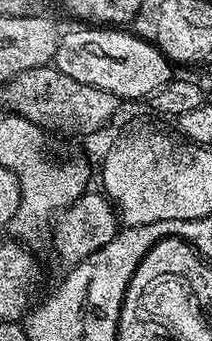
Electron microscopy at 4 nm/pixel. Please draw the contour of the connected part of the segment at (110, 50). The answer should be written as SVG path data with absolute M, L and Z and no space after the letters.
M75 26L72 32L64 31L59 37L53 67L73 82L109 90L122 101L154 97L156 92L173 79L173 65L161 49L136 36L134 31L120 30L115 26Z

